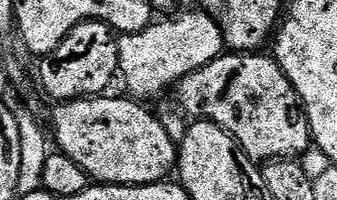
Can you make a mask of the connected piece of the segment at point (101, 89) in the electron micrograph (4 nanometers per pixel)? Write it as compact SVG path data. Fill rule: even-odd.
M87 20L79 24L65 37L61 46L38 61L39 80L43 88L55 99L66 102L80 98L102 96L120 71L118 62L118 39L111 25L100 20Z

